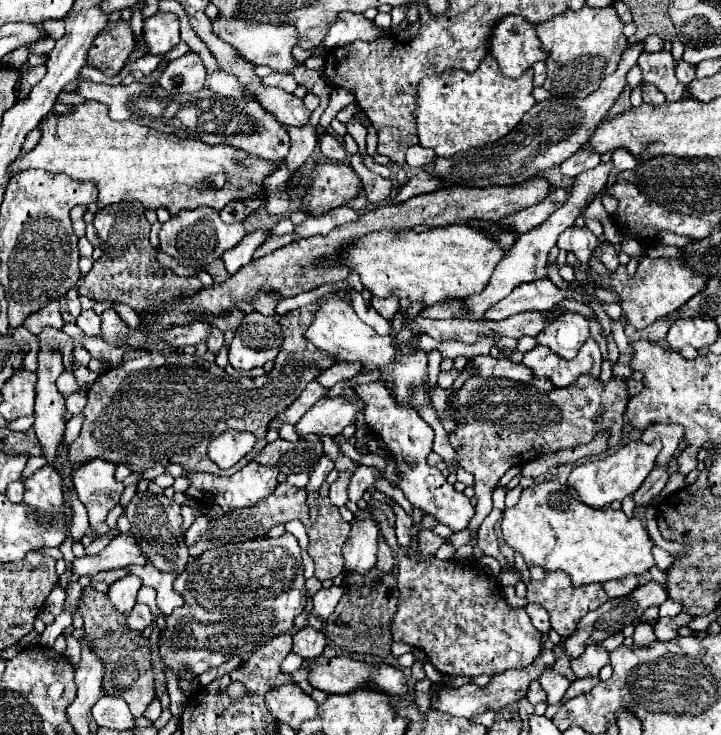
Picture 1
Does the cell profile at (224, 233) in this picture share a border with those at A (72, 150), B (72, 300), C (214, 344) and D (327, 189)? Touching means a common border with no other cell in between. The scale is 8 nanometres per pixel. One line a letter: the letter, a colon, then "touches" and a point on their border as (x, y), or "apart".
A: touches (196, 207)
B: apart
C: apart
D: apart

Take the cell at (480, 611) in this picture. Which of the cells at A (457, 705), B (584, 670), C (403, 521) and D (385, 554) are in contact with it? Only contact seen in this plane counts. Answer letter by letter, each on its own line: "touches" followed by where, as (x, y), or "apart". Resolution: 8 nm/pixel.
A: touches (519, 666)
B: apart
C: touches (410, 538)
D: touches (394, 561)

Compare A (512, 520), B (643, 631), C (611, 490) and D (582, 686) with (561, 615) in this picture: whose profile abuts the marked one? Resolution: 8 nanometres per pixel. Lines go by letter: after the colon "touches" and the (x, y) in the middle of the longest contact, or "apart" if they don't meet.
A: touches (571, 580)
B: apart
C: apart
D: apart

